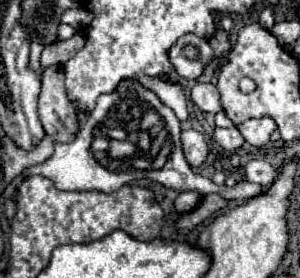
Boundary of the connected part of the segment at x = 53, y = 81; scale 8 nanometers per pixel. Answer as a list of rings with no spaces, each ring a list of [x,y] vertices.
[[[60,64],[44,68],[40,82],[42,88],[38,96],[38,118],[46,134],[56,142],[74,140],[80,124],[74,122],[74,110],[70,110],[64,90],[64,68]]]

